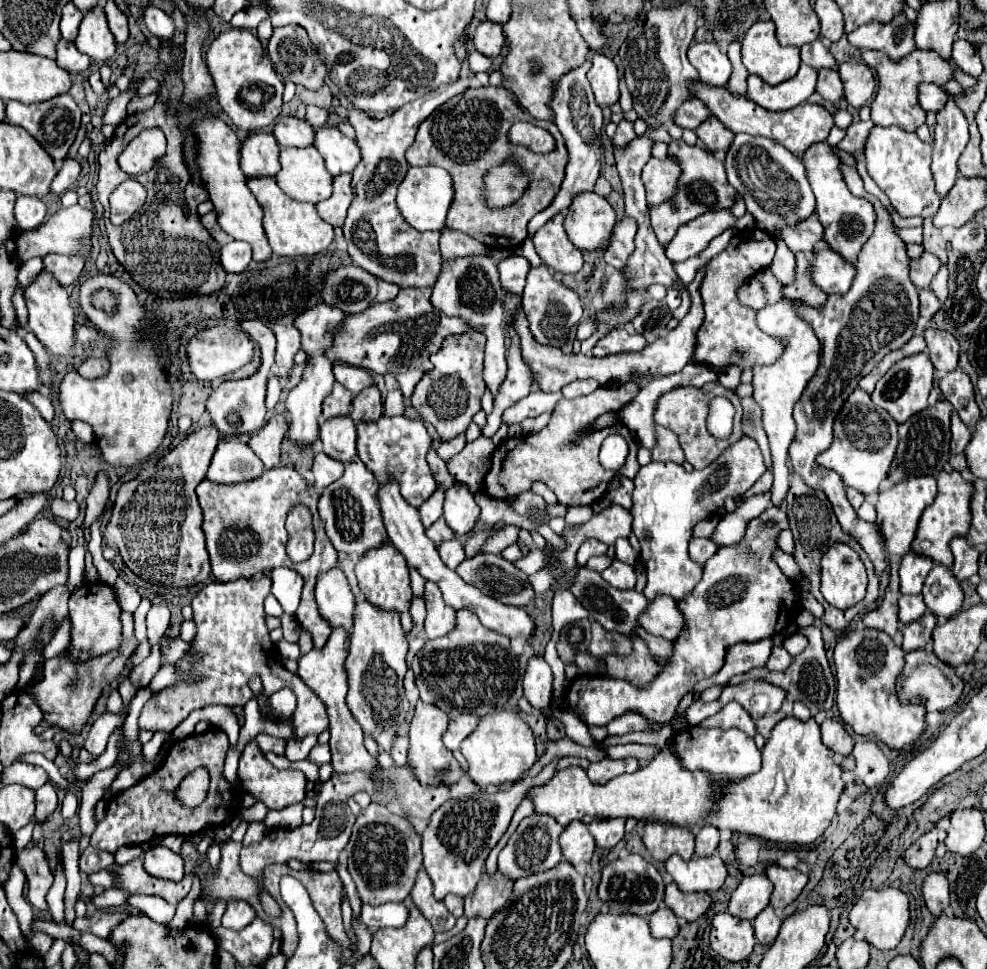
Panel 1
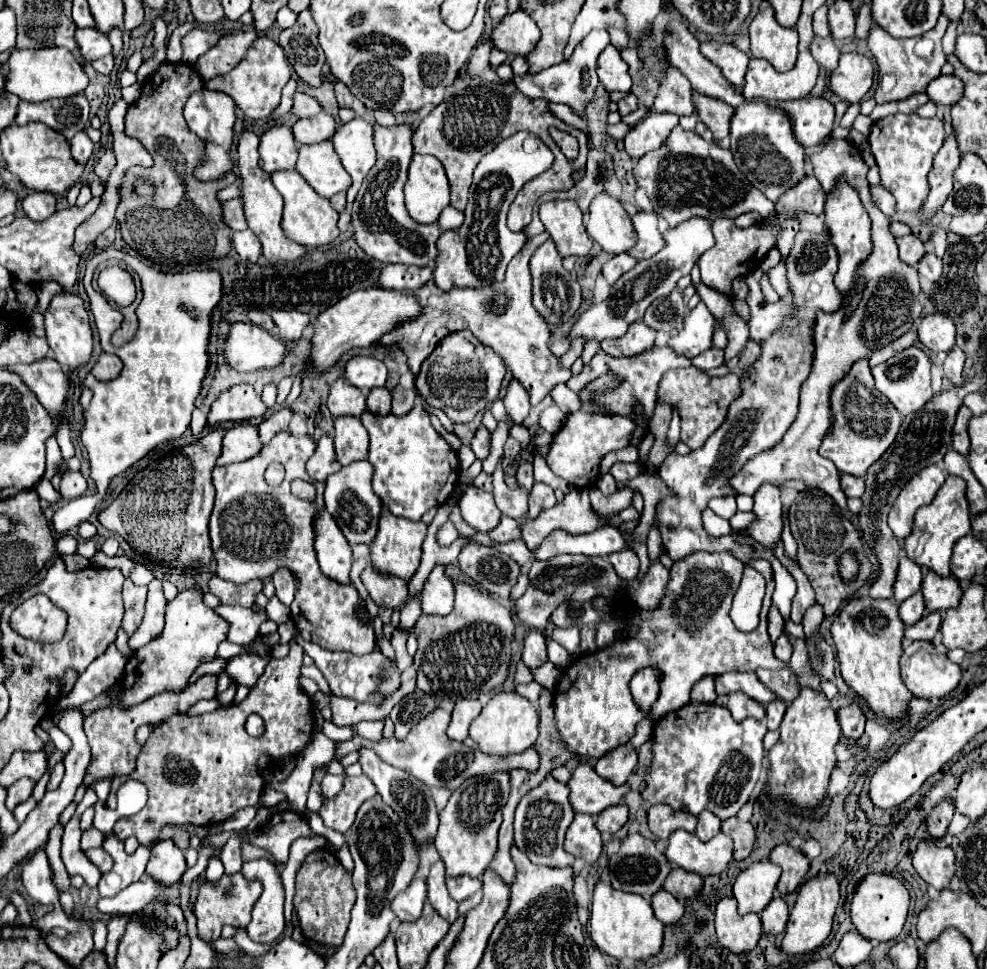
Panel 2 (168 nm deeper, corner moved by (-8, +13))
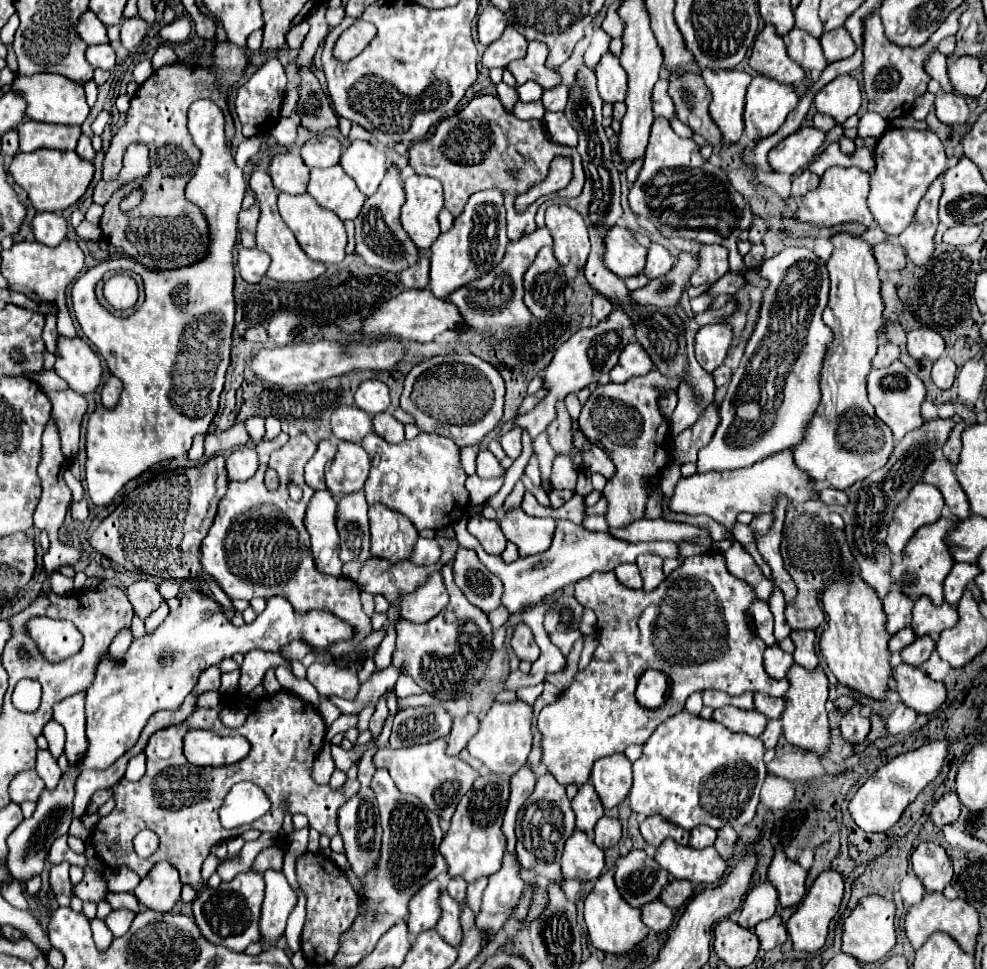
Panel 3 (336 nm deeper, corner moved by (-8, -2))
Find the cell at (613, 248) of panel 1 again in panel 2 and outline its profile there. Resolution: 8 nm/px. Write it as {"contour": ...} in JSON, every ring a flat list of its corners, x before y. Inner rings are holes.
{"contour":[[638,211,634,217,632,217,632,225,634,225,634,231,636,231,636,245,628,251,634,259,648,259,652,257,654,253,658,253,662,247,664,247,664,241,662,241,662,235,656,227,656,215,654,213,644,213,644,211]]}

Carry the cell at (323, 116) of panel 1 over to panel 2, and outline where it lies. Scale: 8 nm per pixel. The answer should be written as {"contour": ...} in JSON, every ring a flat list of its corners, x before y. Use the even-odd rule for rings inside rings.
{"contour":[[296,93,294,95,294,107,292,107,292,113,296,117,310,117,310,115,316,115,322,111,322,105,318,99,306,95,306,93]]}

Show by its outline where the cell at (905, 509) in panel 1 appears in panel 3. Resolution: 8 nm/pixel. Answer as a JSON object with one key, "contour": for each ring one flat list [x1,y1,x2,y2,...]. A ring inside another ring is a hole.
{"contour":[[924,482,916,484,916,488,912,488,912,492,900,504,900,508,896,508,894,520,888,526,886,544,890,552,900,554,906,542,910,540,910,536,920,526,934,524,942,516,942,508,944,508,944,500,940,492,936,492,936,488]]}

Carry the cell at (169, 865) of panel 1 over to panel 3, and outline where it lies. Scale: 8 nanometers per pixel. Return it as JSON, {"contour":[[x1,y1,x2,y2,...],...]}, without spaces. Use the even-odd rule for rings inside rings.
{"contour":[[158,862,146,878,140,880,140,884,134,890,134,896,138,902,150,910,170,912,172,906,180,900,180,878,176,868,168,862]]}

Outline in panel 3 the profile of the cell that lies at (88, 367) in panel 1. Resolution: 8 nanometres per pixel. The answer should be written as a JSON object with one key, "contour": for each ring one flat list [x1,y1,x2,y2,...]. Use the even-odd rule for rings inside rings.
{"contour":[[110,376,110,380,104,384,100,396,102,396,102,406,106,408,114,408,120,400,120,392,122,392,122,382,116,376]]}

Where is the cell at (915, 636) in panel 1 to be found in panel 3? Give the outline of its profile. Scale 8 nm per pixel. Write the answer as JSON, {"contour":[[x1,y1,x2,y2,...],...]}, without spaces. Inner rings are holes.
{"contour":[[920,636,916,642,912,642,912,646,906,646,900,656,902,656,902,662,910,664,910,666,922,666,930,654,934,650,934,642,930,636]]}

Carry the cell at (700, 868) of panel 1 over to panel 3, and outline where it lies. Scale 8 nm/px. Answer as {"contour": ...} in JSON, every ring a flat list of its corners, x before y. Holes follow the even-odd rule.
{"contour":[[666,838,658,846,654,858,672,878,690,880,694,884,718,884,726,872,726,862,720,858,714,846,696,850]]}

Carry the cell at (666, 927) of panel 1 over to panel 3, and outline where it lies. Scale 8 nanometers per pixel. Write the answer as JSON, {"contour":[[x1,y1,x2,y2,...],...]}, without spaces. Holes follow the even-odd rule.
{"contour":[[654,900,652,904,644,904,642,908,642,922,654,930,654,932,666,932,670,928,674,914,668,906,664,906,660,900]]}

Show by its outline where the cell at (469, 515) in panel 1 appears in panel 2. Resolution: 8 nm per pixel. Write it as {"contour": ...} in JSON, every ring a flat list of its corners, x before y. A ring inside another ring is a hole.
{"contour":[[470,485,462,493,462,497,458,501,458,507,462,511,464,521,468,525,476,527,480,533,492,531,498,525,500,515,502,515,500,509,494,503,494,495,478,489,476,485]]}

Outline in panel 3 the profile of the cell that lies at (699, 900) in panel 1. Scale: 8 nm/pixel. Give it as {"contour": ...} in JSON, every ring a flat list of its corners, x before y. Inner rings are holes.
{"contour":[[670,880,664,892,660,892,660,900,672,910,682,908,692,896,692,884,688,880]]}

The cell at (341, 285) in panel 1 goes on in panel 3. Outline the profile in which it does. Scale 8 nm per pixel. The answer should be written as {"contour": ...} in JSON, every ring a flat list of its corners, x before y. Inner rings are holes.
{"contour":[[420,258,412,268,406,268,404,272,400,272,400,280,406,288,426,288,430,278,428,278,428,270,430,270,430,260,428,258]]}

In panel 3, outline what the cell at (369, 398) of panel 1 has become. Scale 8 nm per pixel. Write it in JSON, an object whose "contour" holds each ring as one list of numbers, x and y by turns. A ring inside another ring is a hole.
{"contour":[[390,412,378,414,374,420,374,432,390,444,400,444,404,440,404,424,400,424]]}

